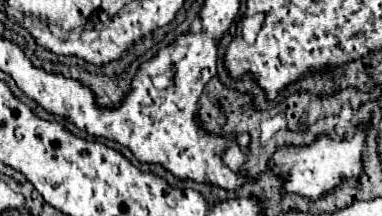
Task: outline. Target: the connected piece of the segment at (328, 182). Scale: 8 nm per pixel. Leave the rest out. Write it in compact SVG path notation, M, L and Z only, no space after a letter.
M358 129L354 139L342 139L342 141L332 141L328 137L320 137L314 145L310 147L298 147L298 149L282 149L274 153L272 157L272 167L274 173L286 173L288 181L284 183L284 191L290 193L300 193L304 197L316 199L324 191L334 189L338 181L348 175L348 177L358 177L362 171L362 155L364 155L364 129Z

